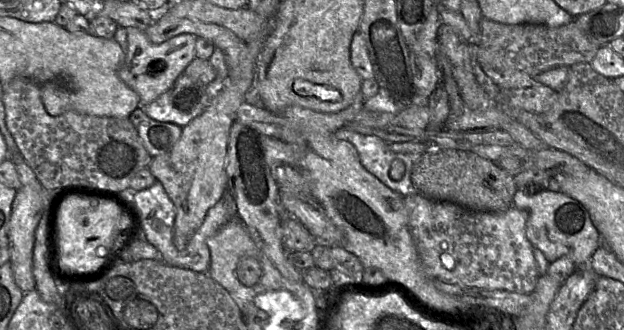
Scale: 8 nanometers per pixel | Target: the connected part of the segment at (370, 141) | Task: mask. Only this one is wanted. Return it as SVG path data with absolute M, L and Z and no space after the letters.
M349 128L338 129L334 134L338 140L347 141L354 146L361 165L385 186L399 192L403 196L416 193L416 189L411 181L411 172L419 156L395 152L390 147L392 142L386 142L375 135L361 134Z

